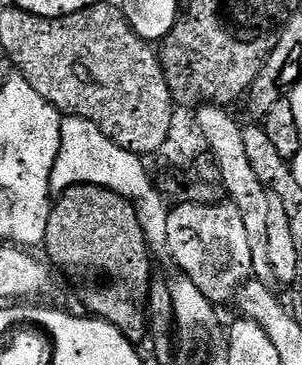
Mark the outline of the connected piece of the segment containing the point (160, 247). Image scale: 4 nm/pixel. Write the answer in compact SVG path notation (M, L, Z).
M65 116L60 122L60 150L50 175L52 193L59 195L75 185L97 185L106 187L122 195L138 211L142 231L148 240L148 248L157 262L172 261L172 252L166 239L166 223L170 205L162 196L161 190L152 182L148 169L144 166L145 158L139 153L131 153L118 143L106 139L94 123L81 117Z

